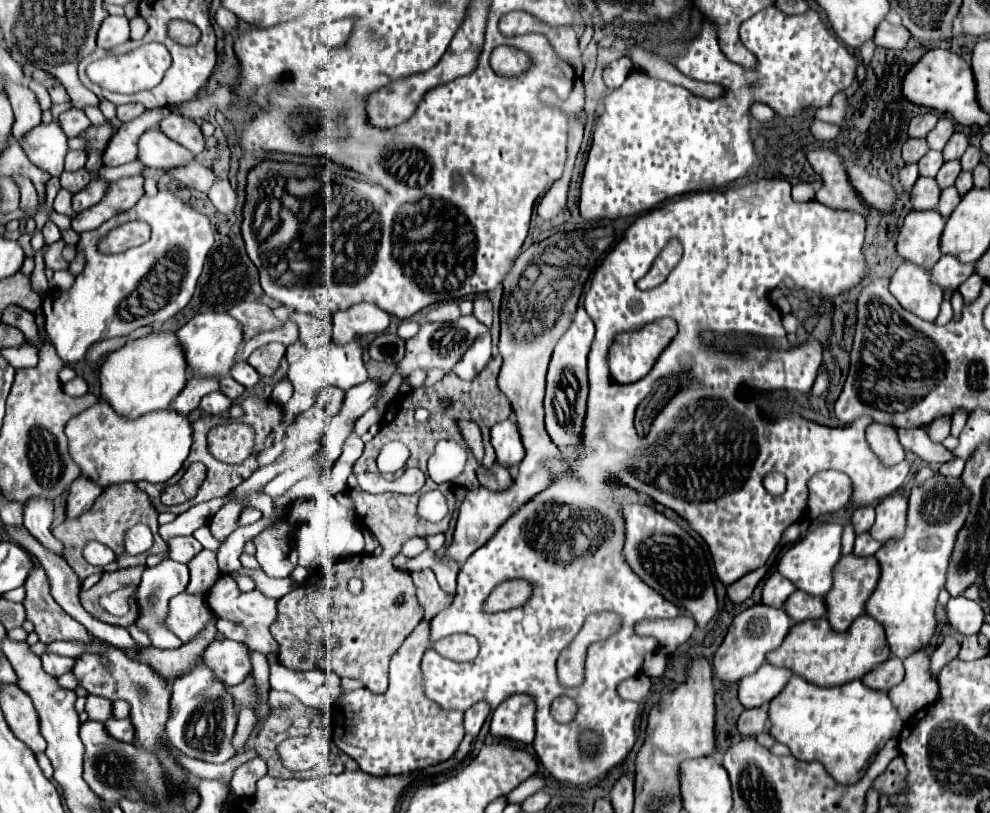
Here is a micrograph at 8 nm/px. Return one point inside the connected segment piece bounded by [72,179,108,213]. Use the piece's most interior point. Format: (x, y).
(93, 193)

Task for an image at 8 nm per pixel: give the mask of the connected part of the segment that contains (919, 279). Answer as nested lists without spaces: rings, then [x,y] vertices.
[[[904,261],[892,275],[890,293],[914,315],[934,321],[942,303],[942,289],[932,283],[932,271]]]

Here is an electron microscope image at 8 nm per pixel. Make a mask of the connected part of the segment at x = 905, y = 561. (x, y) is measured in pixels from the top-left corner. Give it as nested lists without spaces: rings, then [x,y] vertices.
[[[934,473],[924,483],[918,483],[912,487],[904,537],[890,539],[876,553],[878,561],[882,565],[882,579],[878,581],[878,589],[872,593],[872,599],[866,603],[866,613],[882,623],[886,637],[888,637],[888,645],[892,649],[892,655],[896,655],[900,659],[906,659],[908,655],[926,647],[930,637],[934,635],[934,627],[936,627],[934,609],[936,609],[938,593],[946,585],[948,563],[950,563],[950,557],[952,557],[952,551],[956,545],[958,531],[966,525],[966,519],[970,513],[970,499],[972,499],[972,491],[964,485],[962,477],[948,477],[942,473]]]

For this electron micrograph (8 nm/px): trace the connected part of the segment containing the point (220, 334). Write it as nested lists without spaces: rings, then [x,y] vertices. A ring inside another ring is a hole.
[[[200,313],[178,329],[178,339],[184,347],[188,369],[198,375],[226,375],[234,365],[234,355],[244,343],[242,325],[230,313]]]

